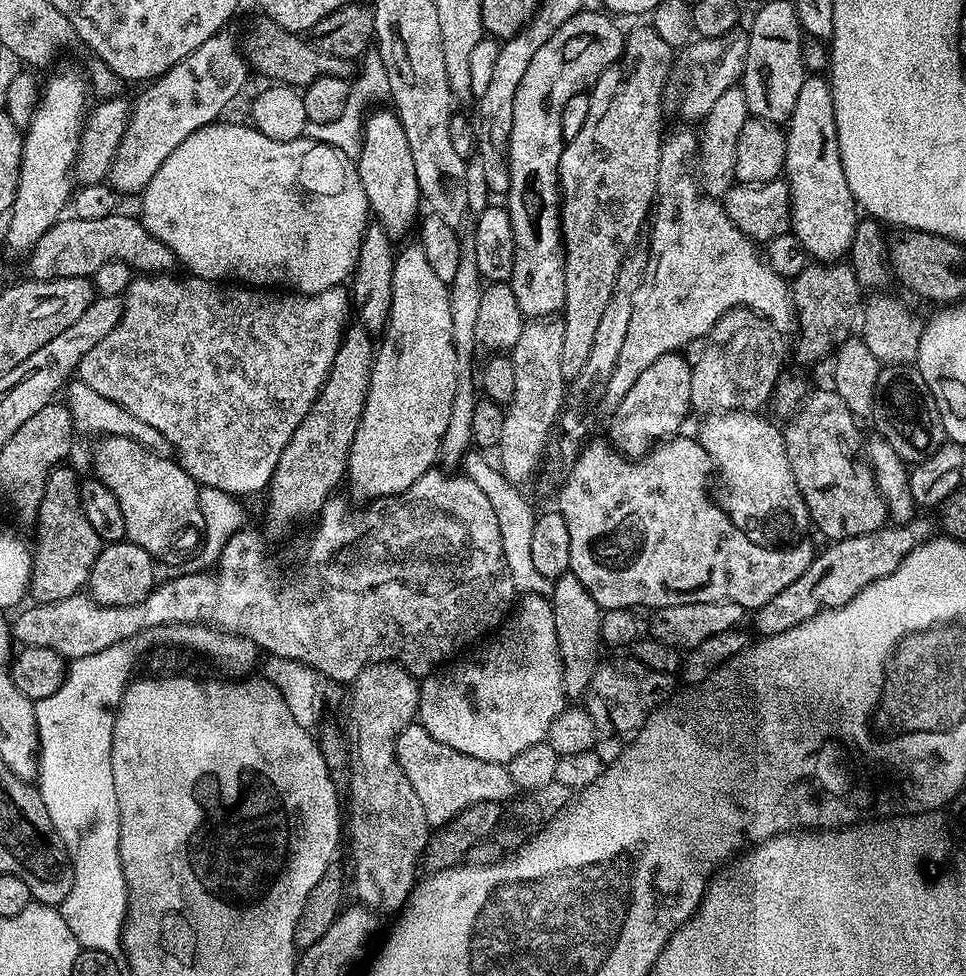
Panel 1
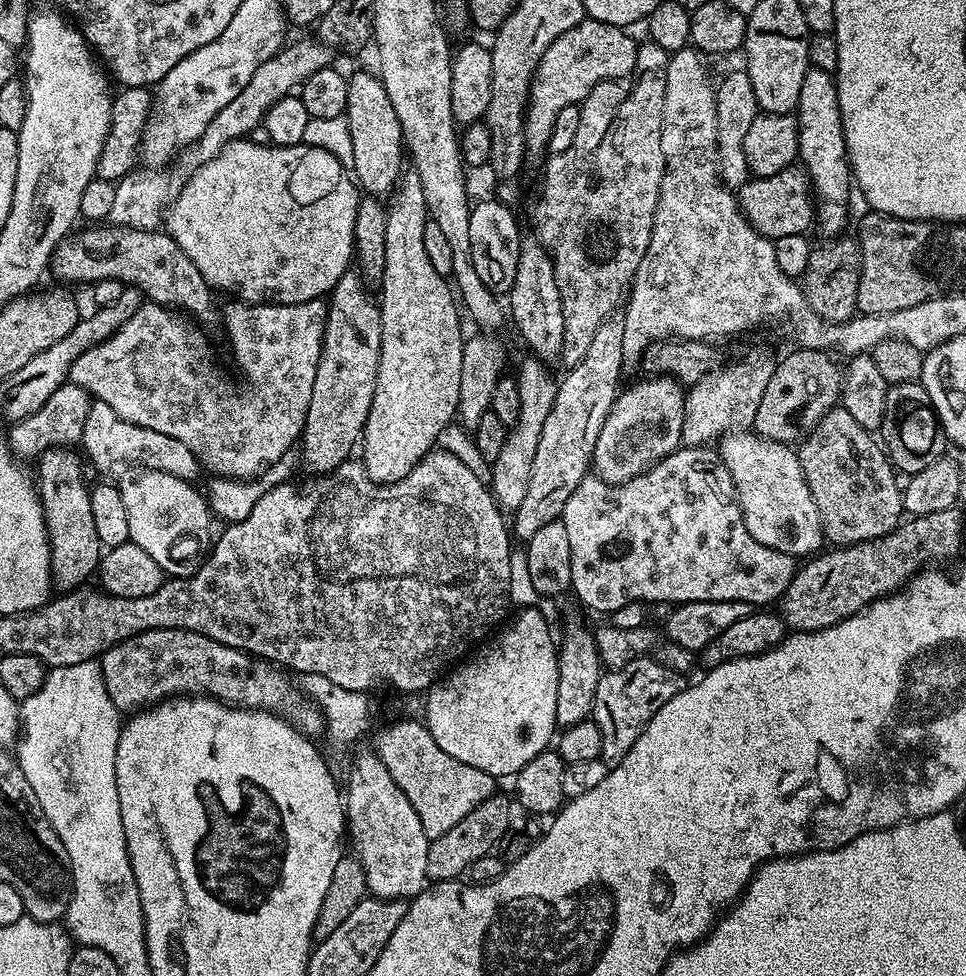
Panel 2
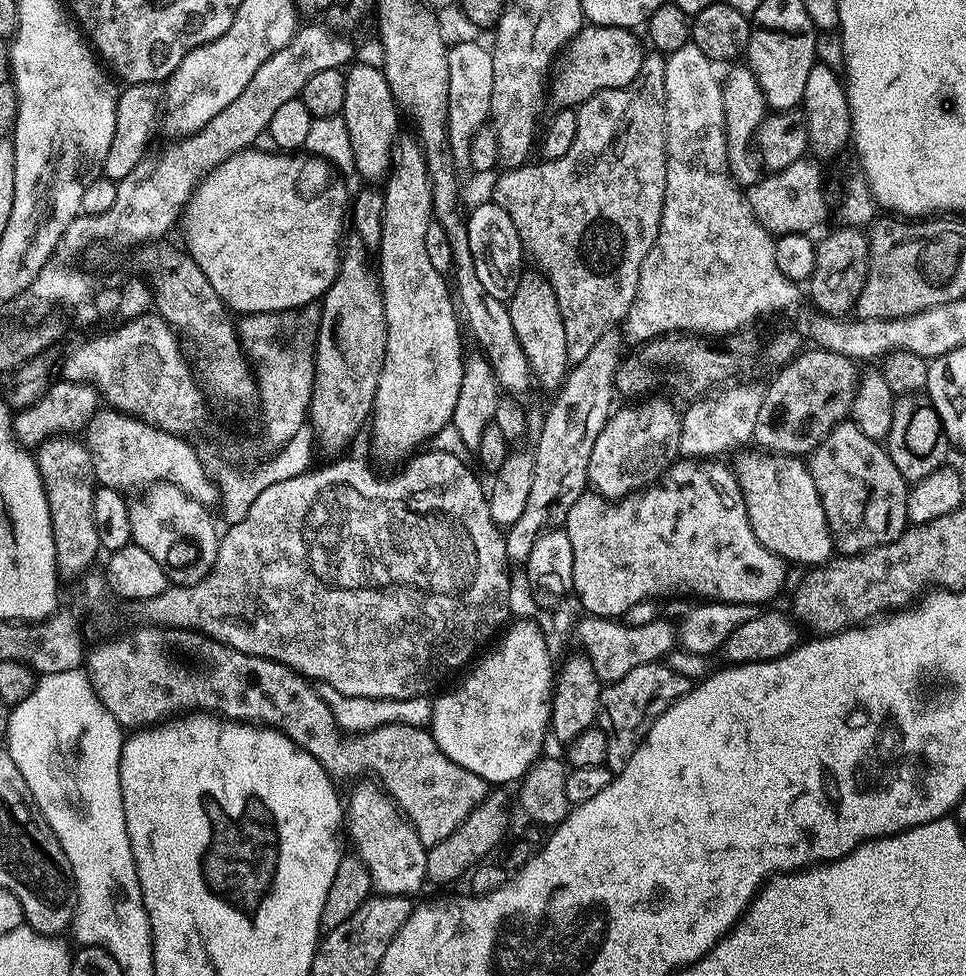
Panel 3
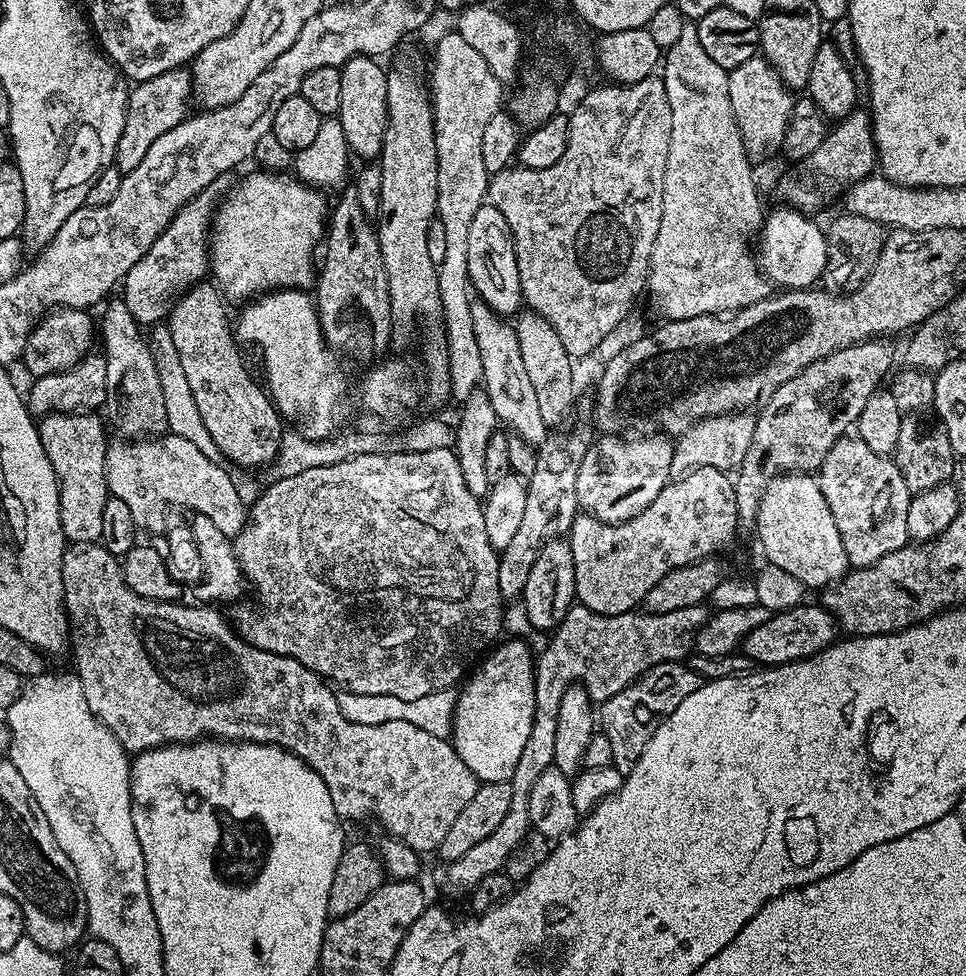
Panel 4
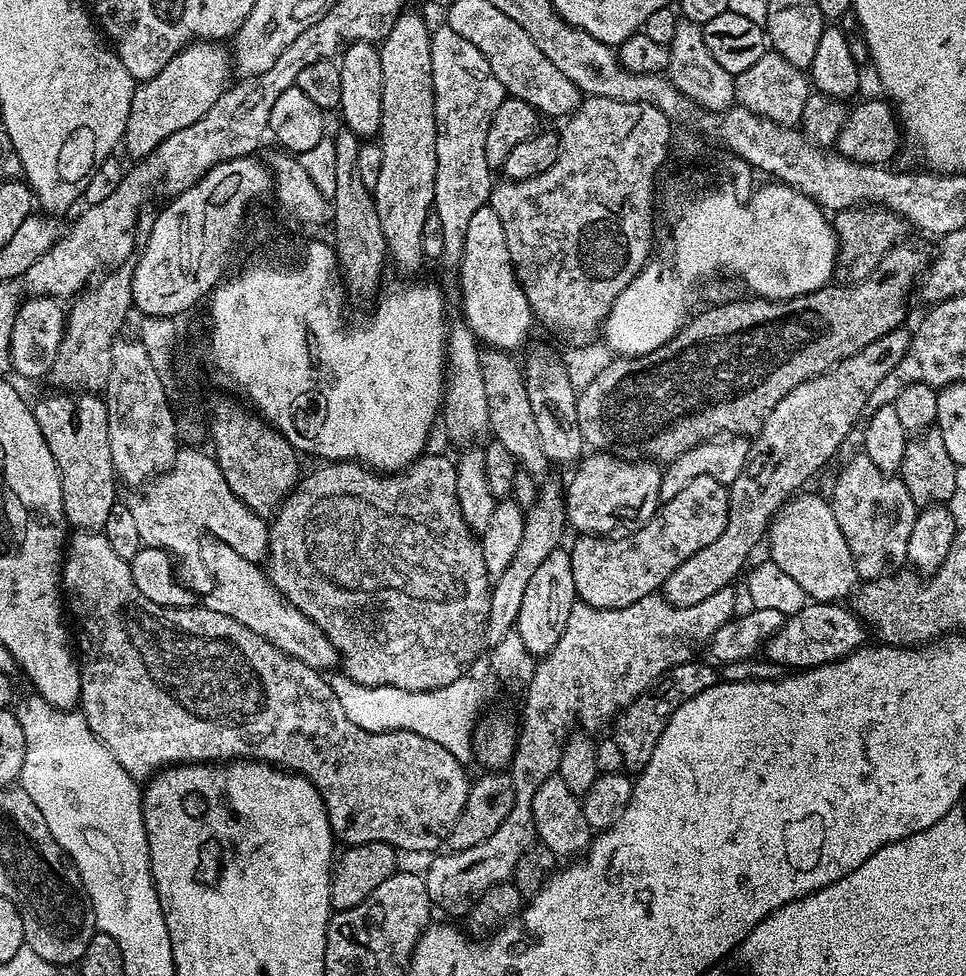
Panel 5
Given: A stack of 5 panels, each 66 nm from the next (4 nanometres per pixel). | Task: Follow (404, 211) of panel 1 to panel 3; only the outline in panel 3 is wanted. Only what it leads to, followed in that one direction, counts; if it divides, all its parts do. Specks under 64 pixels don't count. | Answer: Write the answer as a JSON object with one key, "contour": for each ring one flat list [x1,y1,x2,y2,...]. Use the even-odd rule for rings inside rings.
{"contour":[[355,64,346,72,346,102,342,115,346,130,350,130,356,176,364,182,380,182,392,167,392,145,398,139,396,127,400,124,401,113,383,71,377,65,375,68,372,64]]}

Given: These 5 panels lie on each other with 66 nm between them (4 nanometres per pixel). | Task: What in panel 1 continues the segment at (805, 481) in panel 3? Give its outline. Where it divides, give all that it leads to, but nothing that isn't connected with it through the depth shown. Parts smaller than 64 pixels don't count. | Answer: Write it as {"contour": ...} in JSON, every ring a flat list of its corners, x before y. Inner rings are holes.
{"contour":[[733,410,730,412,713,412,705,415,700,424,698,439,706,450,709,461,720,471,724,484,728,487,728,501,723,501,722,507,738,527,754,542,768,544,770,538,764,533,768,519,775,512,785,512,798,527,809,527,810,517,808,507,798,490,798,482,794,482,794,470,790,470,790,458,786,454,786,442,783,431,775,428,770,421,756,410]]}

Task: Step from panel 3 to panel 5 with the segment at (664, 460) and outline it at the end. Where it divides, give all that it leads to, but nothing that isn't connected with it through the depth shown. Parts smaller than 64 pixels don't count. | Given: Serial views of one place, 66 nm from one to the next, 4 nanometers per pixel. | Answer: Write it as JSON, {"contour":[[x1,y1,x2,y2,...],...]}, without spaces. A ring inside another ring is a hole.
{"contour":[[593,451,575,465,576,473,566,484,564,505,568,523,585,536,615,537,641,528,660,507,662,468,651,460,625,460,610,452]]}

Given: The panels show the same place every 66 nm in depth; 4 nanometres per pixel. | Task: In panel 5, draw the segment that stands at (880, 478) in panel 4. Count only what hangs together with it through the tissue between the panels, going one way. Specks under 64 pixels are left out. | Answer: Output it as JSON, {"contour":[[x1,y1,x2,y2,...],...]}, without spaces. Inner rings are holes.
{"contour":[[866,455,852,456,832,484,830,503,838,530,856,559,856,575,861,581,885,575,891,560,900,565,907,561,910,530,914,530,918,509,899,475,878,470]]}

